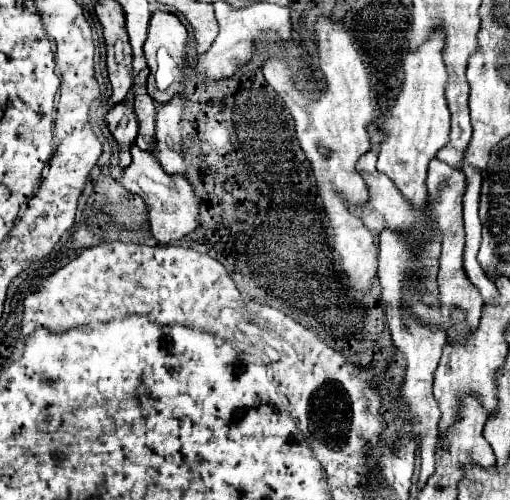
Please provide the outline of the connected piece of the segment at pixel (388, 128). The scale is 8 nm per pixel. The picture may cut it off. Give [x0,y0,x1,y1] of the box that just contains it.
[377,30,449,206]

